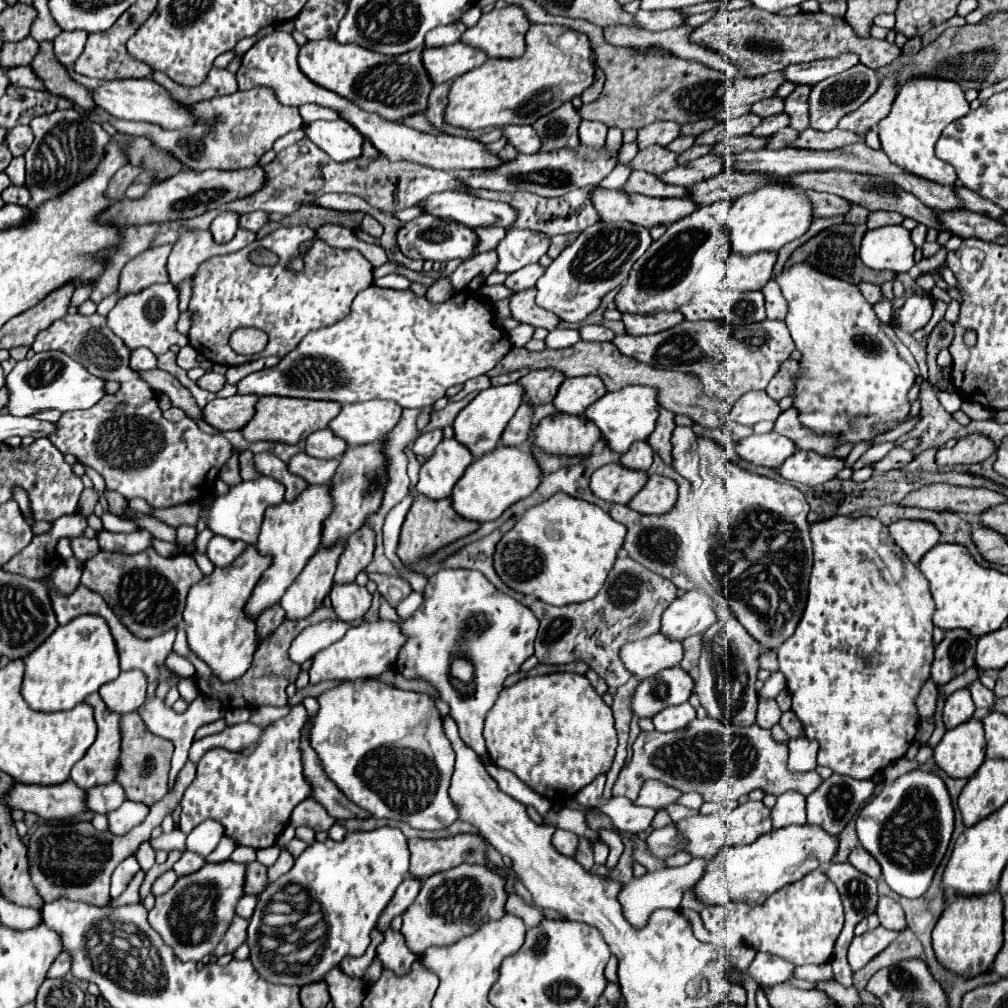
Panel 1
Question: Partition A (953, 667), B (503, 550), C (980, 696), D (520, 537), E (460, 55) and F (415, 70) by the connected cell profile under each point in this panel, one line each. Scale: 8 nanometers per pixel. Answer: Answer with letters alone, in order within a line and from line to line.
A
B D
C
E
F

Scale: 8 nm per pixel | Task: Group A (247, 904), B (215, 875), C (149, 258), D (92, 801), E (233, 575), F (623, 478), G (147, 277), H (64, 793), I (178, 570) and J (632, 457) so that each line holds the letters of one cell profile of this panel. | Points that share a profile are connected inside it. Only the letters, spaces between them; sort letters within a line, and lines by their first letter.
A
B
C G
D
E
F
H
I
J

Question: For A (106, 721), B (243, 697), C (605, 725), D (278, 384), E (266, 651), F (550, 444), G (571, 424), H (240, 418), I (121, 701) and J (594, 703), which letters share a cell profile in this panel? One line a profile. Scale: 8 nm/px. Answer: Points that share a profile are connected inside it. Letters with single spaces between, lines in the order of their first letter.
A
B E
C J
D
F G
H
I

